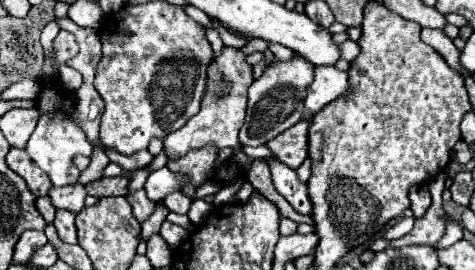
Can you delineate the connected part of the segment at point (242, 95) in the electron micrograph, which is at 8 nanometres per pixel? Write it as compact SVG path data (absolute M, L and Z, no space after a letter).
M224 46L224 50L216 54L212 62L208 64L208 80L206 80L200 112L192 116L186 122L186 126L182 126L180 130L164 138L164 150L166 150L168 162L174 158L186 156L186 152L190 150L214 146L214 148L232 148L232 160L238 164L238 168L242 168L242 172L250 170L250 166L254 164L254 158L248 158L244 148L236 140L234 122L244 122L246 90L250 88L252 82L254 82L254 72L252 72L252 66L246 62L246 54L240 48Z

